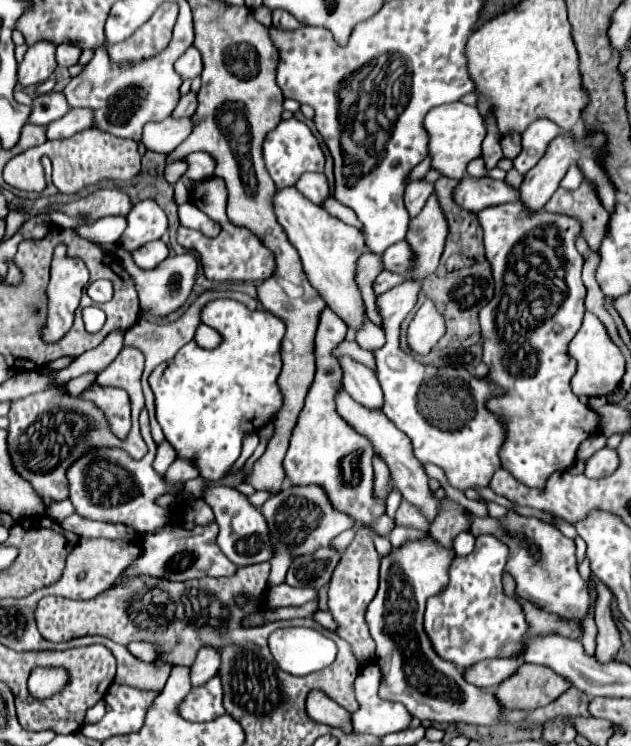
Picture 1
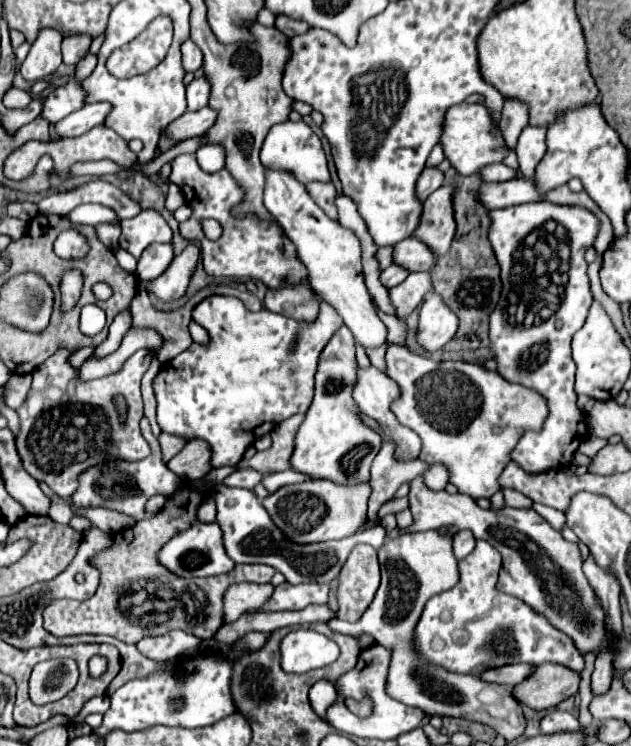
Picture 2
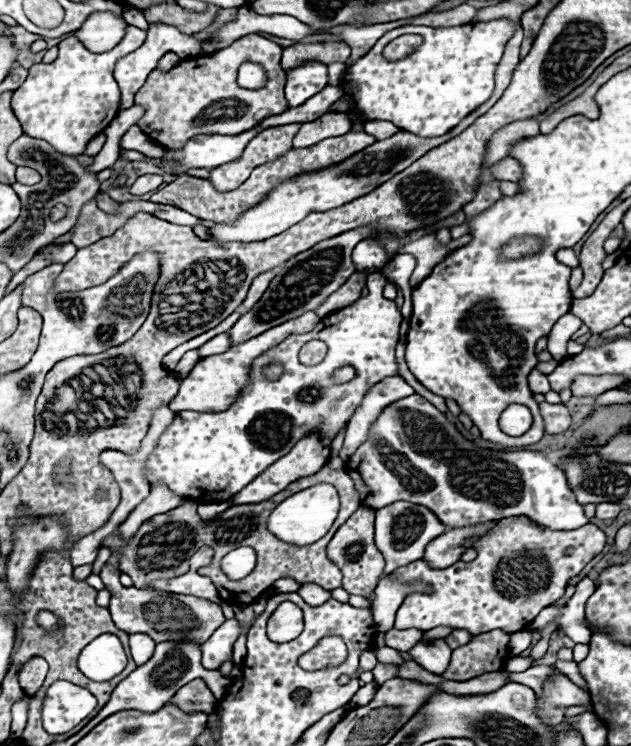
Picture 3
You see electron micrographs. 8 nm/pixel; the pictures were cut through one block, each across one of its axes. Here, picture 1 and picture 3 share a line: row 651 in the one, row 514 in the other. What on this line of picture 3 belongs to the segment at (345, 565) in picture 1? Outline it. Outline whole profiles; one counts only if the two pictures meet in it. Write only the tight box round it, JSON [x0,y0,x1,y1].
[326,508,384,598]

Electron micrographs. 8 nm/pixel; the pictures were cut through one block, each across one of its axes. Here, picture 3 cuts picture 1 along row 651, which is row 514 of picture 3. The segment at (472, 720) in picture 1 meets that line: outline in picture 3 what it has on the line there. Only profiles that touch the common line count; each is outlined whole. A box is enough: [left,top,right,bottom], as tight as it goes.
[376,502,446,574]

